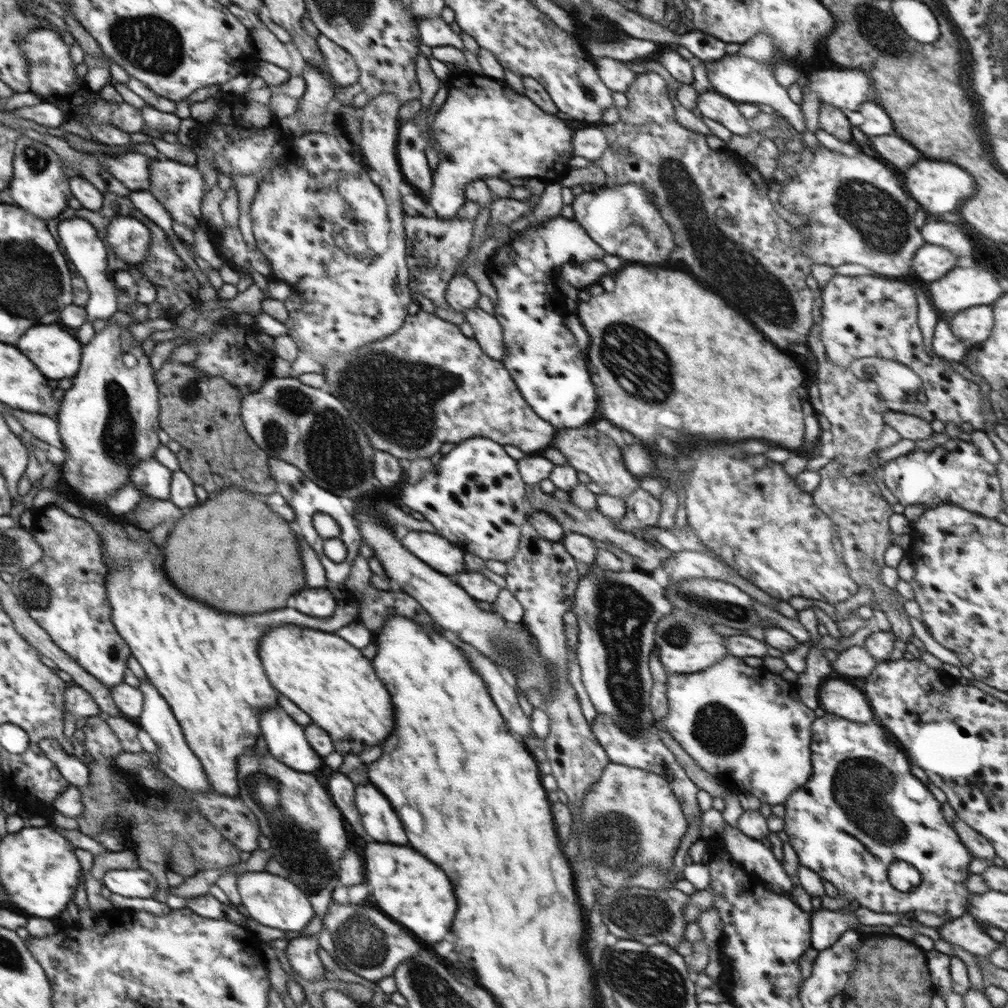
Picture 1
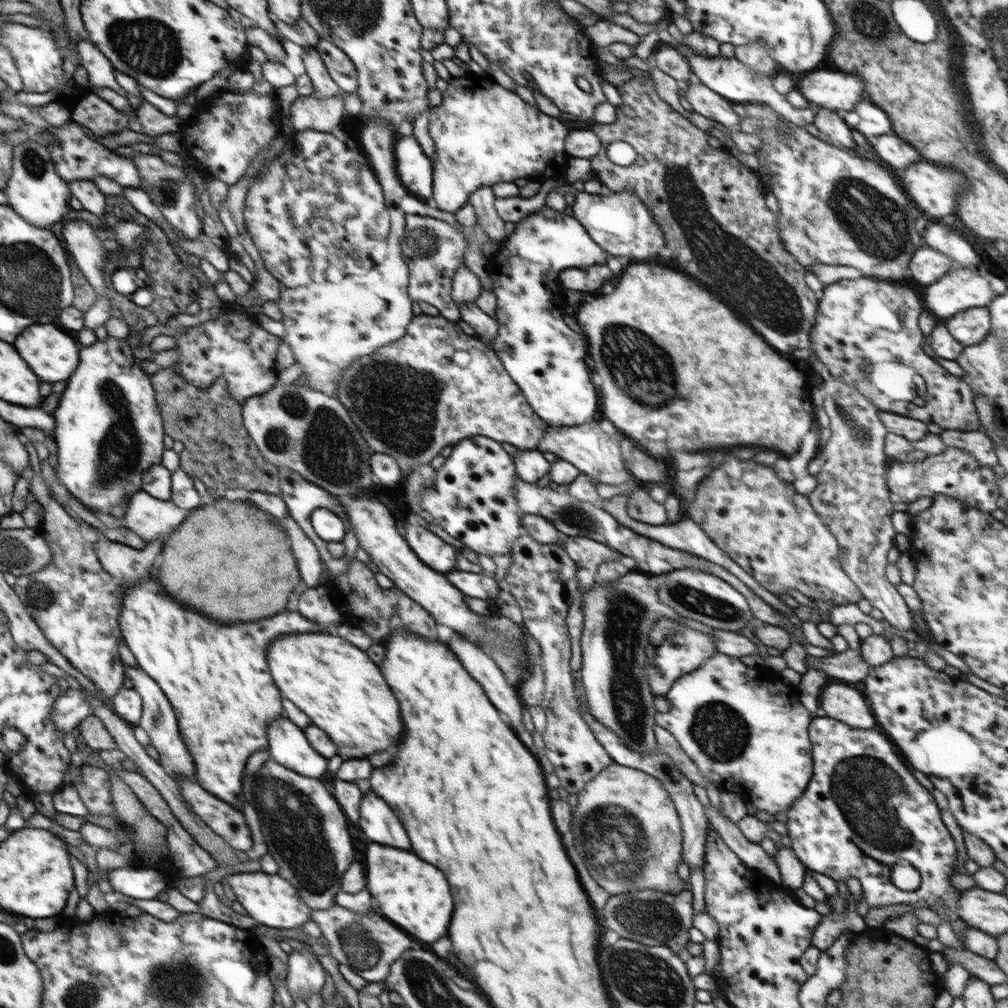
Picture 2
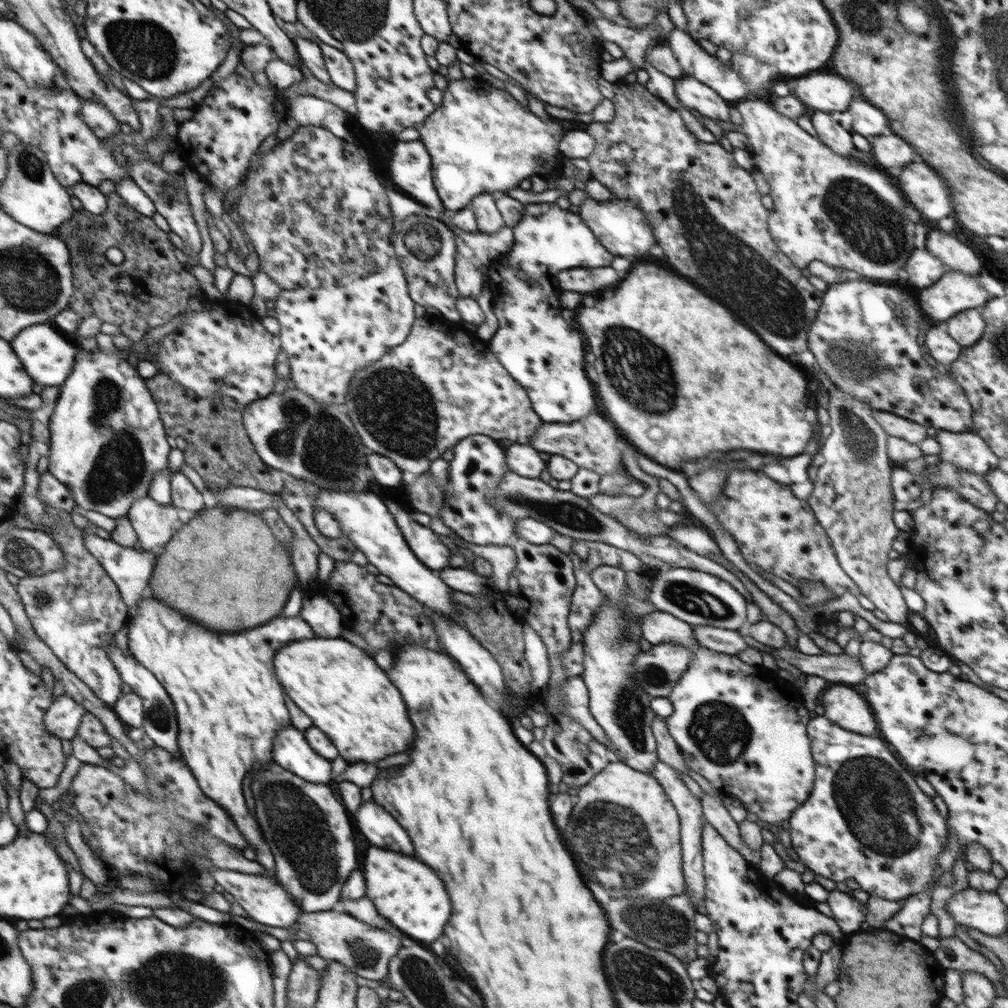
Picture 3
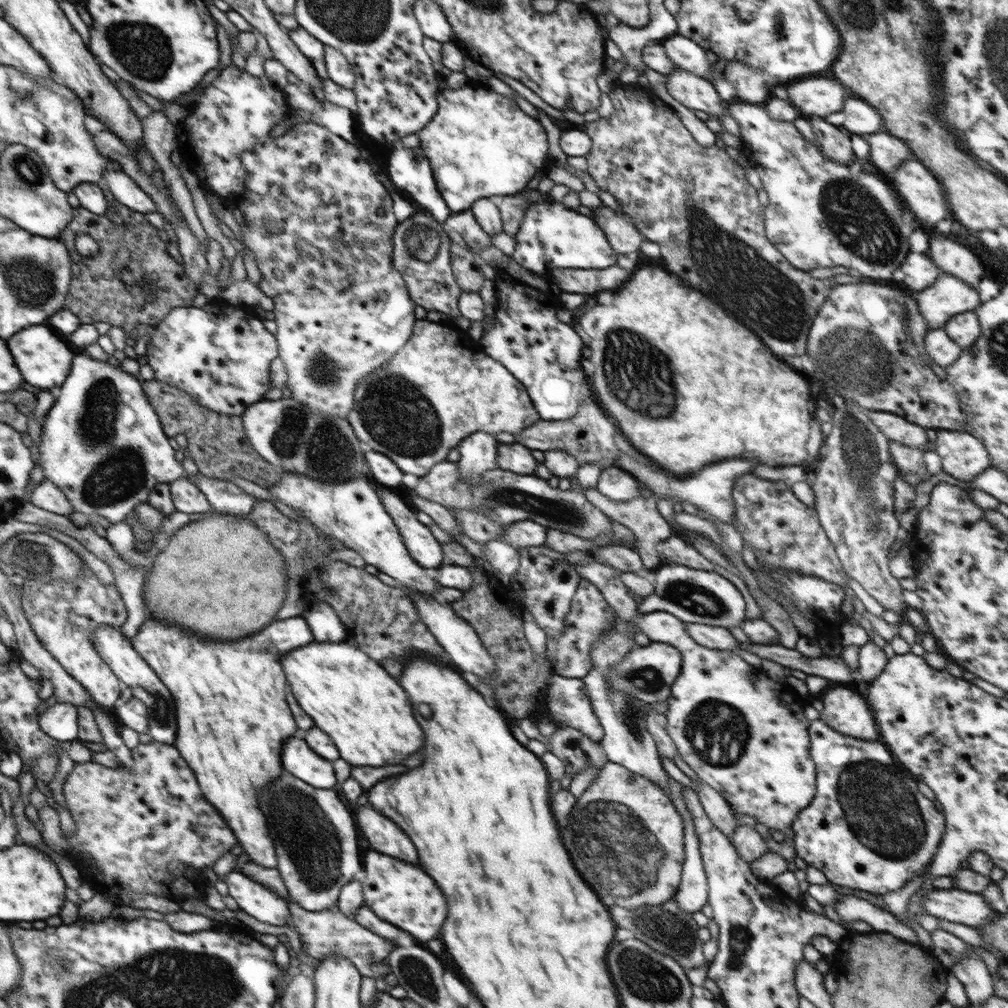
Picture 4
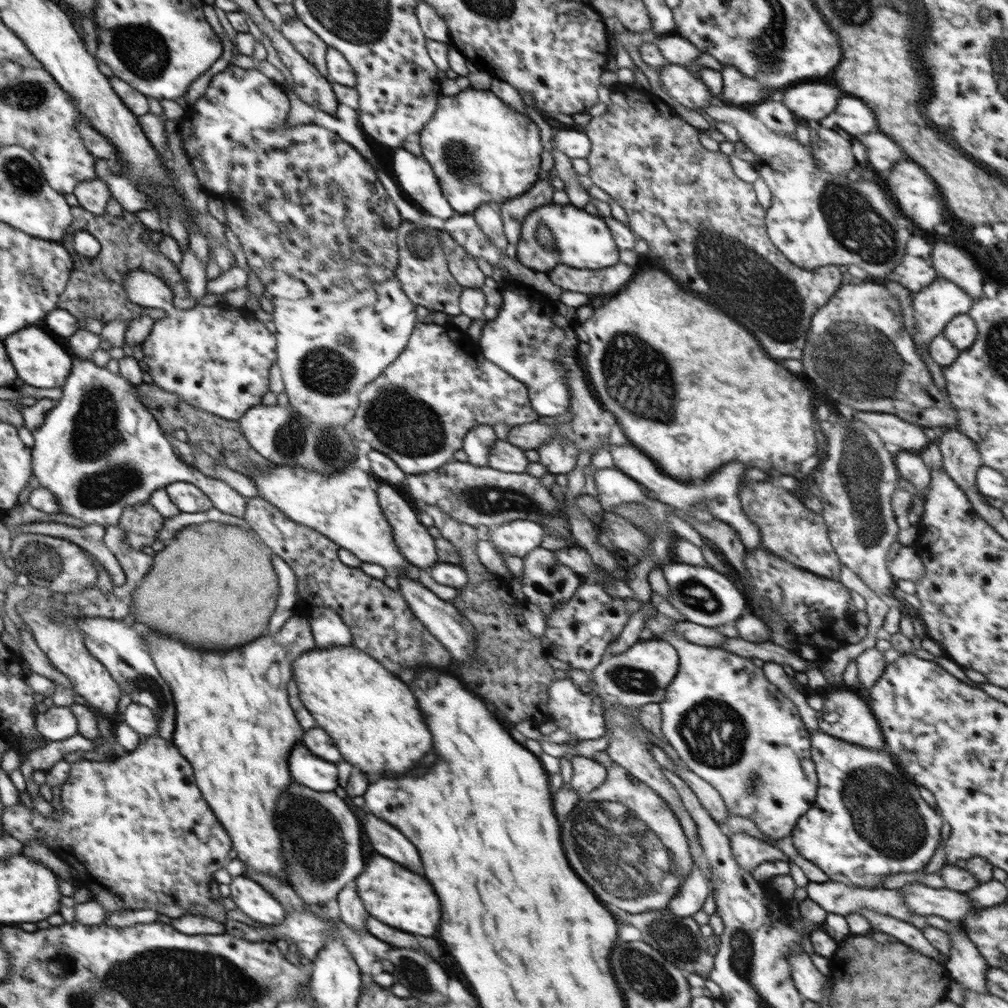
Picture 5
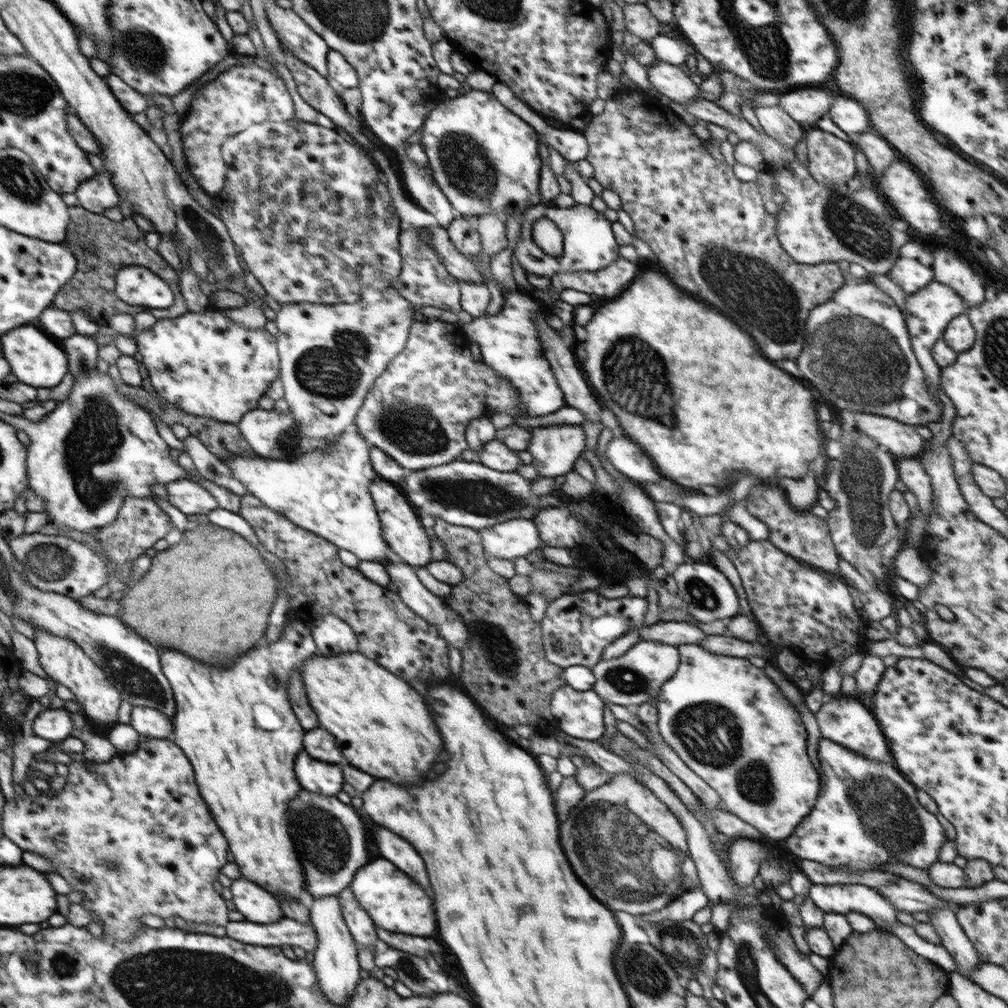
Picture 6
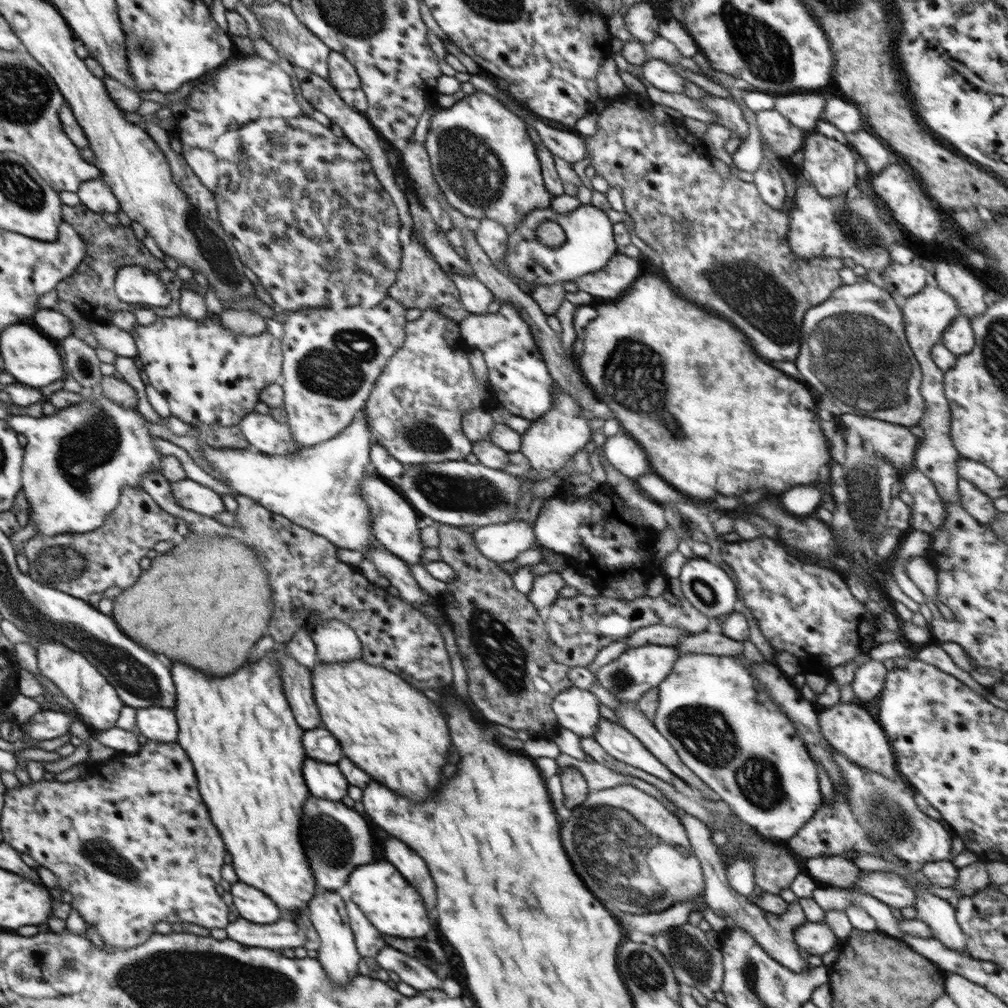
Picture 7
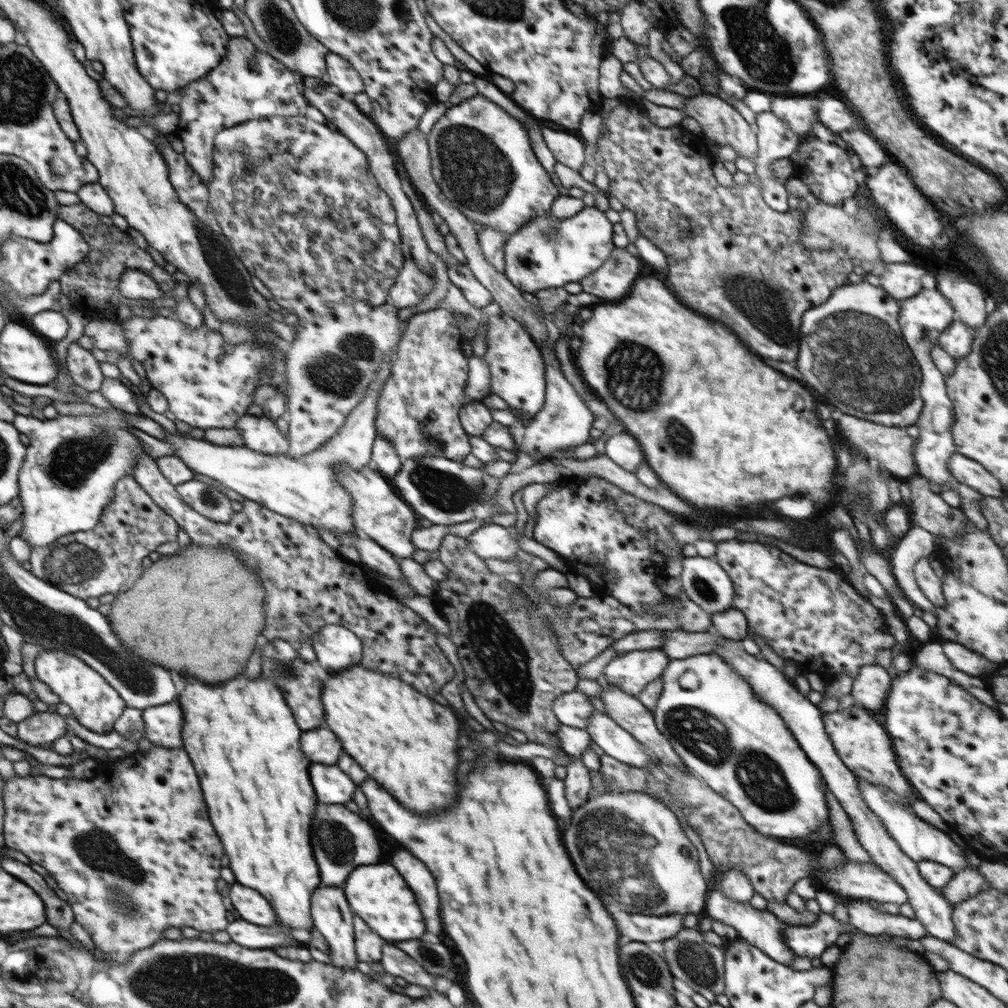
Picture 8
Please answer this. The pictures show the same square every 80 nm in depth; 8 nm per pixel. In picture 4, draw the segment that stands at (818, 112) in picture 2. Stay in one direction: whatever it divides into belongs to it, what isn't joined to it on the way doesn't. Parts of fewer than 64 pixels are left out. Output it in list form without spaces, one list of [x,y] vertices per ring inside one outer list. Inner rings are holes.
[[[821,116],[808,119],[814,130],[813,144],[818,146],[830,160],[838,164],[852,165],[854,154],[852,154],[850,132],[828,124]]]

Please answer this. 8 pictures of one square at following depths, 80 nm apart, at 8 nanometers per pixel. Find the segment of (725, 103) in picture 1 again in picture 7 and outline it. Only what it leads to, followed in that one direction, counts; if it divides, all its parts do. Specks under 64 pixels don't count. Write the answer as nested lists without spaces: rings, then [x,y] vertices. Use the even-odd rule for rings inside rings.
[[[658,59],[648,60],[642,65],[643,77],[650,86],[667,93],[684,93],[685,78],[674,71],[670,64]]]

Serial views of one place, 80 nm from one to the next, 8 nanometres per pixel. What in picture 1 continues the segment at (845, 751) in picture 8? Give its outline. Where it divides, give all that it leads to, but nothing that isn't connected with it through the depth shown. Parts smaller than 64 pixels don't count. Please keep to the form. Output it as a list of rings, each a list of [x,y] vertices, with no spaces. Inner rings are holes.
[[[828,678],[819,690],[819,699],[826,713],[862,724],[875,721],[875,713],[865,694],[846,678]]]

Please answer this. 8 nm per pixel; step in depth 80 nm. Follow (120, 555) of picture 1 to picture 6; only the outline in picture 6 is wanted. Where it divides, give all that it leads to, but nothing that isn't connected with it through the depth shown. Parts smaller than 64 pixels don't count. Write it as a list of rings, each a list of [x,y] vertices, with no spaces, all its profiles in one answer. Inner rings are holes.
[[[294,620],[286,623],[278,641],[250,650],[228,668],[208,668],[172,650],[162,650],[161,664],[175,696],[172,740],[192,763],[201,797],[224,838],[227,838],[241,878],[258,884],[270,893],[279,892],[281,896],[306,901],[308,892],[304,869],[294,852],[286,818],[288,802],[302,790],[294,774],[294,760],[302,752],[305,730],[288,702],[287,686],[290,671],[300,668],[305,660],[316,654],[311,623]]]

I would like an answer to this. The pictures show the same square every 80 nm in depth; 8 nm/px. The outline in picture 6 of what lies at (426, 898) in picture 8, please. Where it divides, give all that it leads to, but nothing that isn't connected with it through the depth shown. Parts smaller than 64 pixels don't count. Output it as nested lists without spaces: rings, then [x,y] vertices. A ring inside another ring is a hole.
[[[386,828],[374,830],[374,838],[376,838],[376,844],[380,848],[382,858],[390,860],[394,866],[398,866],[402,872],[406,872],[422,888],[430,886],[422,858],[418,856],[418,852],[408,842],[404,842],[404,838],[392,834]]]

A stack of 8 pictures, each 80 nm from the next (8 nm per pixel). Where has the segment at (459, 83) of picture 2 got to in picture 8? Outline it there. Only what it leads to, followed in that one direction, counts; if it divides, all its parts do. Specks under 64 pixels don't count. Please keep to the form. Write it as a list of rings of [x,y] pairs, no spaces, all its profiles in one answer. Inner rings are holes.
[[[476,94],[448,108],[430,130],[427,141],[431,152],[431,173],[436,184],[446,198],[473,222],[512,234],[533,218],[549,214],[552,204],[561,195],[553,177],[536,160],[524,126],[483,95]]]

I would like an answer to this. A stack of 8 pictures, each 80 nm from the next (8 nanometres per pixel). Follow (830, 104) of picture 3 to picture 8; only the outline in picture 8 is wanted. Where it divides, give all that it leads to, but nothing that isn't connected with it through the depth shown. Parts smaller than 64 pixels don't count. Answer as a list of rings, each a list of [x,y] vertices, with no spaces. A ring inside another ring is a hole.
[[[774,98],[771,111],[788,125],[788,128],[805,139],[812,124],[818,122],[816,98]]]

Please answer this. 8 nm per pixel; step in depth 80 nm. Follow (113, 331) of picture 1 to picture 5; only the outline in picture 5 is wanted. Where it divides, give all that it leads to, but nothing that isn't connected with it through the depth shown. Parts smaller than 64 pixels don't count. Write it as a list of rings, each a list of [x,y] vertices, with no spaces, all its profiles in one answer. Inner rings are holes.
[[[76,358],[61,388],[63,396],[47,413],[44,424],[31,432],[34,436],[34,445],[31,447],[32,472],[38,480],[38,486],[50,490],[56,497],[60,503],[60,513],[82,520],[88,529],[117,525],[128,506],[146,503],[155,490],[174,482],[190,482],[210,498],[213,508],[232,516],[244,516],[248,498],[238,494],[227,483],[205,476],[195,467],[186,465],[184,460],[181,461],[164,437],[160,423],[140,402],[135,385],[121,374],[111,373],[92,360]]]

